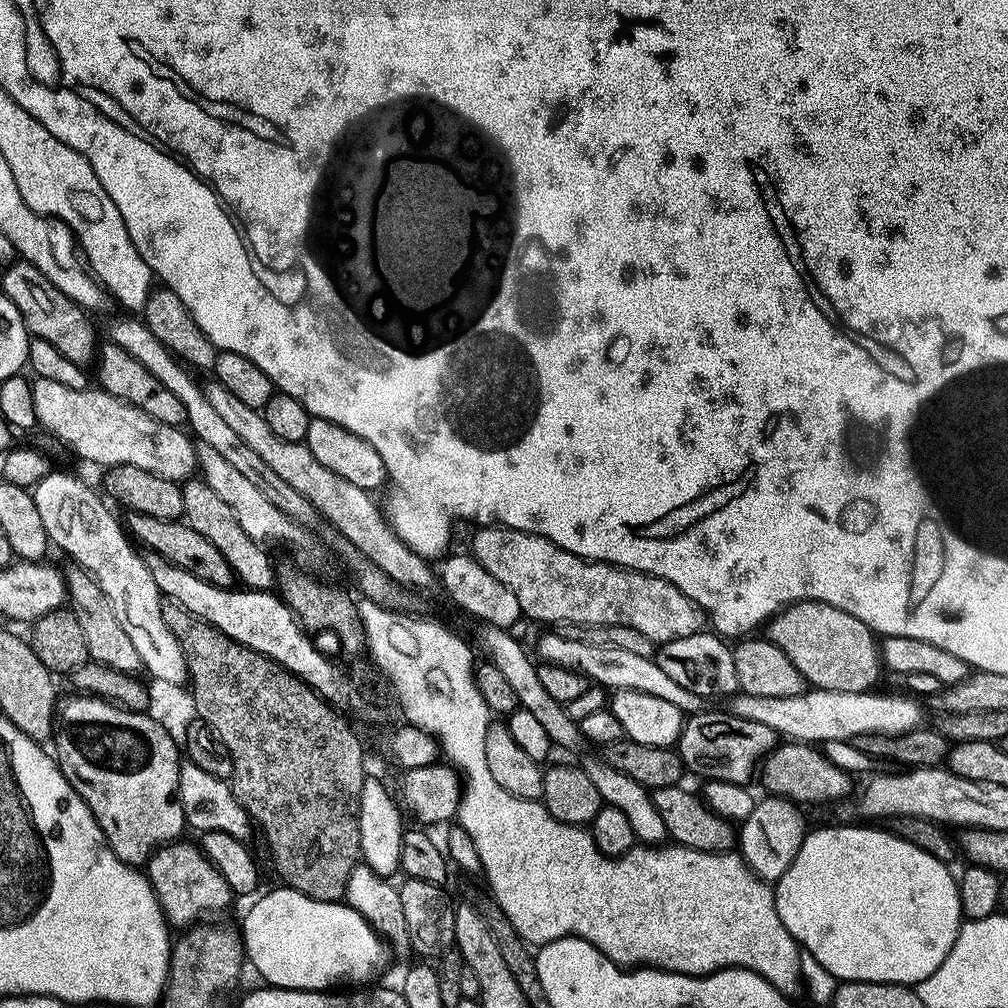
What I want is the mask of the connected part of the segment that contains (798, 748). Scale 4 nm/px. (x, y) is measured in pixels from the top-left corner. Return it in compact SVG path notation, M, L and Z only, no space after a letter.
M784 742L764 761L762 765L762 780L764 776L765 793L783 796L786 800L795 800L801 806L808 804L824 804L827 800L844 800L852 792L853 777L834 764L819 747L809 746L799 742Z

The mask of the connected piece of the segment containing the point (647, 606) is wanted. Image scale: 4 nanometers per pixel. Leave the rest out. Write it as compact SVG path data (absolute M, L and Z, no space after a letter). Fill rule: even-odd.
M484 526L479 531L480 533L472 540L472 549L470 549L472 559L477 564L482 565L487 572L494 574L494 578L498 578L498 582L502 582L502 586L506 586L512 591L512 596L516 599L516 605L520 607L521 613L527 619L529 616L530 619L537 620L540 624L553 624L553 626L583 624L585 628L628 628L637 631L638 634L646 637L656 646L673 644L676 640L685 640L691 636L698 636L705 631L706 620L702 615L701 609L697 608L691 600L687 600L673 584L660 580L656 576L647 576L645 572L629 572L627 568L618 568L614 564L601 564L583 560L581 556L575 556L566 550L562 550L554 542L550 542L541 536L531 536L529 532L516 532L513 528L502 528L499 526Z

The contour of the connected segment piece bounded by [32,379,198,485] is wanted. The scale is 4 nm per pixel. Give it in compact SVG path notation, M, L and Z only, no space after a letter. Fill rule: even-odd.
M37 379L35 383L32 384L32 397L34 398L34 410L36 411L37 425L39 425L41 429L44 427L54 439L61 440L74 455L81 456L82 459L89 460L92 464L97 464L97 466L100 467L100 470L117 468L118 466L138 466L138 470L146 470L150 474L158 474L158 478L166 478L170 482L179 485L183 485L197 475L198 461L196 458L196 444L193 442L193 439L189 436L187 431L181 430L180 428L171 428L162 422L158 422L154 418L150 418L150 414L146 414L141 408L136 408L133 404L127 404L124 400L114 398L109 392L103 390L95 390L96 392L92 391L93 390L89 390L88 388L83 388L82 390L70 390L70 386L58 386L58 382Z

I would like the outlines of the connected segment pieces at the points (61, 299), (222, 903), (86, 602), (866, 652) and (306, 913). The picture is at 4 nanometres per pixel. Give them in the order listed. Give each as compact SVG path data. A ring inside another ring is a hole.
M17 262L9 264L3 269L4 288L2 294L14 306L18 306L18 314L22 314L24 324L28 327L29 333L35 339L42 342L50 342L70 362L81 366L88 366L88 363L95 361L98 356L98 343L96 344L96 328L92 325L93 320L83 308L77 306L46 274L42 274L33 264Z
M169 842L156 849L146 865L146 875L156 891L164 919L173 929L191 929L205 919L207 912L220 912L234 901L234 893L226 878L196 844Z
M69 565L65 569L65 587L69 599L74 602L73 612L78 619L82 632L86 636L89 657L95 662L112 668L116 672L137 675L143 671L143 660L137 648L130 642L129 636L117 621L117 616L109 604L109 600L97 586L95 580L79 565Z
M801 602L793 604L787 610L779 613L771 621L771 628L770 640L772 643L785 652L790 662L804 675L807 683L813 689L821 692L858 694L859 692L872 692L875 684L880 680L880 668L882 672L881 645L872 629L866 627L858 618L854 618L854 614L846 614L829 604Z
M280 886L277 892L272 892L269 896L262 897L261 900L249 910L248 917L244 920L244 928L242 927L242 939L244 941L247 963L251 965L251 967L252 964L256 967L257 974L264 979L263 983L274 988L283 988L289 992L326 992L329 990L343 989L340 988L343 984L352 984L348 986L367 985L369 983L367 980L370 979L371 976L376 976L383 970L384 963L388 960L389 952L385 941L381 940L380 935L369 926L366 922L366 918L362 918L362 914L358 914L353 908L349 908L347 903L327 904L326 902L316 901L314 898L310 898L306 894L298 892L289 886Z

